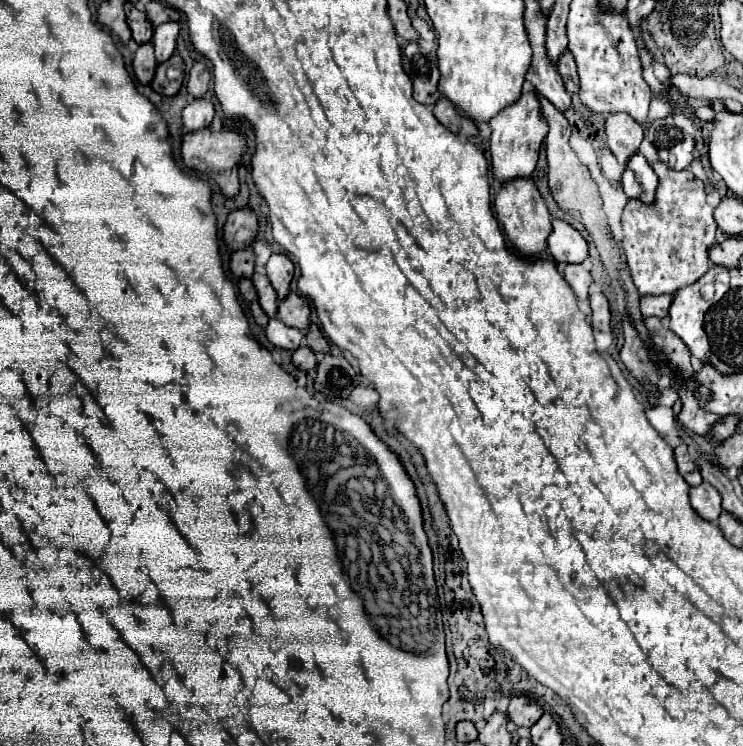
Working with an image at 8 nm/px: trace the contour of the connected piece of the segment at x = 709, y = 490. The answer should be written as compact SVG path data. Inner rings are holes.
M703 481L697 487L691 487L689 491L691 497L691 507L707 521L717 521L717 517L721 515L721 497L715 491L713 485L707 485L707 481Z

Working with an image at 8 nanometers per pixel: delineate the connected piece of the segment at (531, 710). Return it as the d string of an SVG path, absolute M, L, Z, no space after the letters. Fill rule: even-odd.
M513 697L507 709L509 721L515 723L517 727L531 727L541 715L543 715L541 709L527 697Z

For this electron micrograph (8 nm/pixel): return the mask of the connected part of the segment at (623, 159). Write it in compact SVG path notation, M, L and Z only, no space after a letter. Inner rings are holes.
M627 113L609 115L605 133L607 145L621 165L627 163L627 157L631 157L631 153L635 153L643 141L643 127L639 127L639 123Z

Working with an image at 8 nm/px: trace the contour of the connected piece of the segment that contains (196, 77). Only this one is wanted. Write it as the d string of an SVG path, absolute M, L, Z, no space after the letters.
M195 63L191 73L189 73L189 81L187 81L187 93L193 99L201 99L207 89L209 89L209 81L211 81L211 73L207 69L205 63Z

